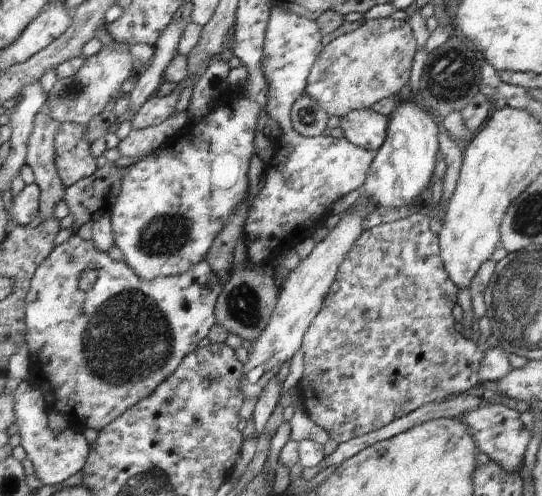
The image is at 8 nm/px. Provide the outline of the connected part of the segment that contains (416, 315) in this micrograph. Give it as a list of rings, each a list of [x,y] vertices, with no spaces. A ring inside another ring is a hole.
[[[418,213],[408,215],[400,221],[392,221],[392,223],[380,223],[378,227],[372,227],[368,231],[362,231],[358,235],[358,239],[354,241],[354,245],[350,245],[350,251],[344,255],[342,263],[338,265],[338,271],[330,283],[330,289],[324,295],[322,301],[322,309],[318,311],[318,315],[314,317],[314,321],[310,321],[308,329],[306,329],[306,337],[302,341],[302,355],[304,355],[304,371],[302,377],[296,385],[296,391],[300,393],[298,397],[298,407],[306,413],[306,417],[320,429],[324,429],[328,433],[328,439],[332,439],[334,445],[338,443],[346,443],[350,439],[374,433],[382,427],[386,427],[388,423],[436,401],[436,399],[446,399],[448,395],[462,395],[464,391],[470,391],[474,387],[480,385],[478,379],[478,367],[480,367],[480,359],[484,355],[482,349],[476,347],[476,343],[472,343],[470,339],[464,339],[456,329],[454,329],[454,319],[452,319],[452,309],[458,303],[458,291],[452,285],[452,281],[448,279],[442,261],[440,261],[440,249],[438,249],[438,235],[434,235],[430,231],[430,219],[422,217]]]

